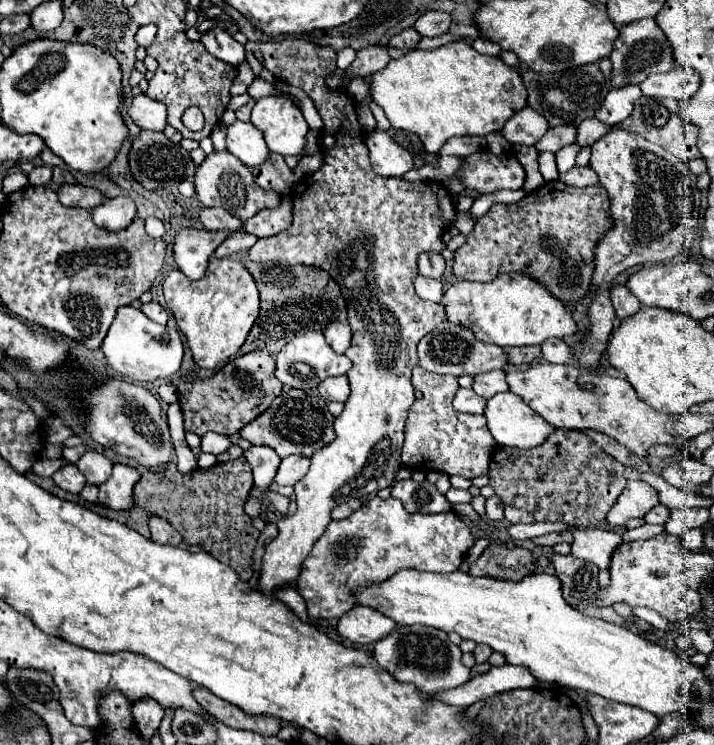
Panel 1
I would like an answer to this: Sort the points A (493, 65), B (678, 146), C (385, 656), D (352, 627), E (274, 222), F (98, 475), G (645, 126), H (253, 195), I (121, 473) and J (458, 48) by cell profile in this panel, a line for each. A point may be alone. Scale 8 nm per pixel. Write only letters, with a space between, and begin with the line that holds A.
A J
B G
C
D
E
F
H
I

